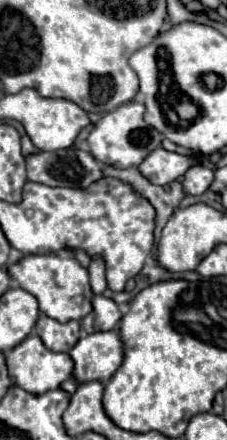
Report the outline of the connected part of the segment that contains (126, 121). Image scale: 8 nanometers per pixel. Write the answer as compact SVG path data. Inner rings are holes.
M128 101L122 103L120 107L116 107L114 111L102 115L102 119L94 125L94 129L88 135L88 147L90 153L96 161L104 163L104 165L112 165L118 169L128 169L128 167L136 167L142 163L142 159L154 151L156 147L160 147L162 135L152 129L146 121L144 121L144 105L138 101Z

